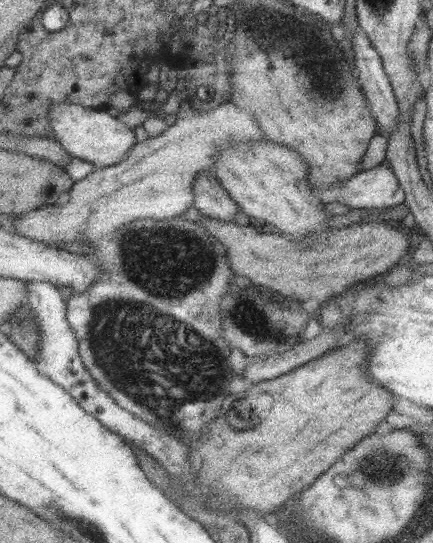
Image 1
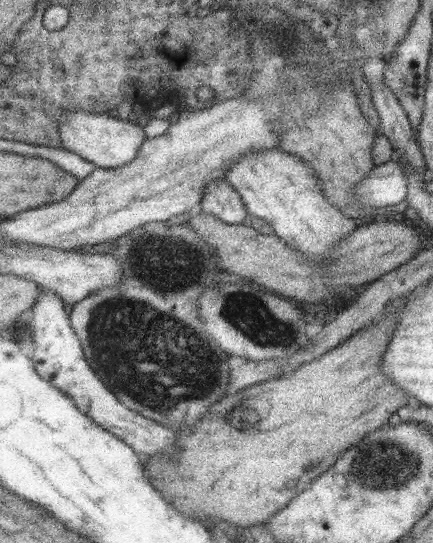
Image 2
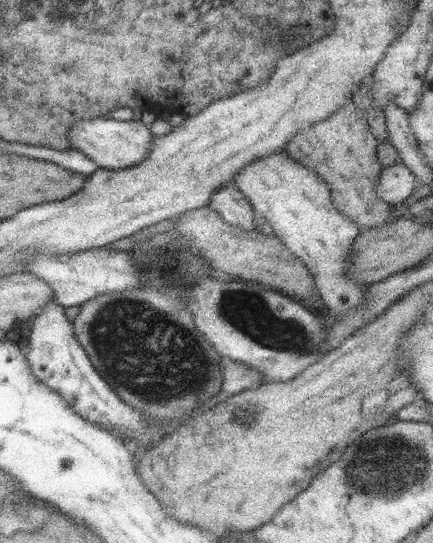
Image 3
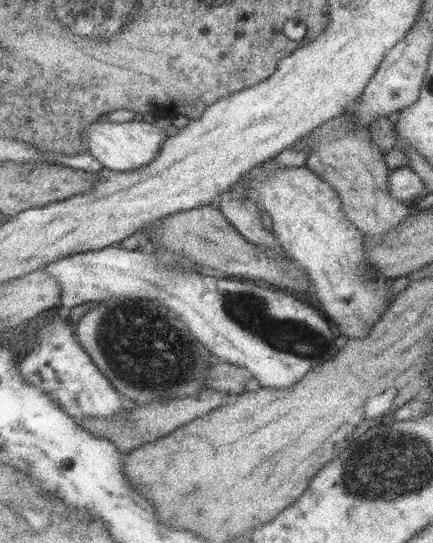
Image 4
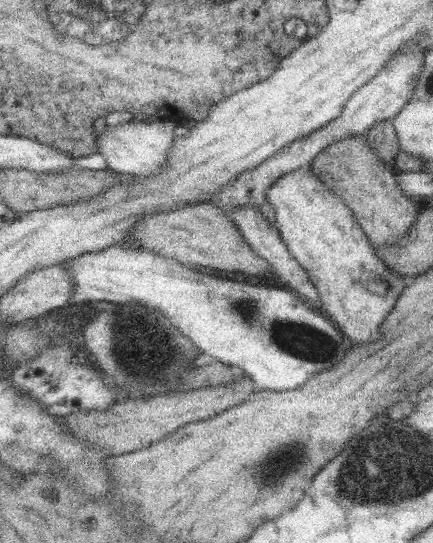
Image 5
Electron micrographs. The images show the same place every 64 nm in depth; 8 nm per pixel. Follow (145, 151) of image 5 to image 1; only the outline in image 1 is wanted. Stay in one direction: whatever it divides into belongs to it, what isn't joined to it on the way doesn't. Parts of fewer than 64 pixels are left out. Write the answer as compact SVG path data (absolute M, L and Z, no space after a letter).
M55 103L47 112L49 127L61 148L74 156L92 162L96 167L114 165L126 157L126 152L136 143L132 127L127 127L117 121L114 112L88 109L81 105Z

